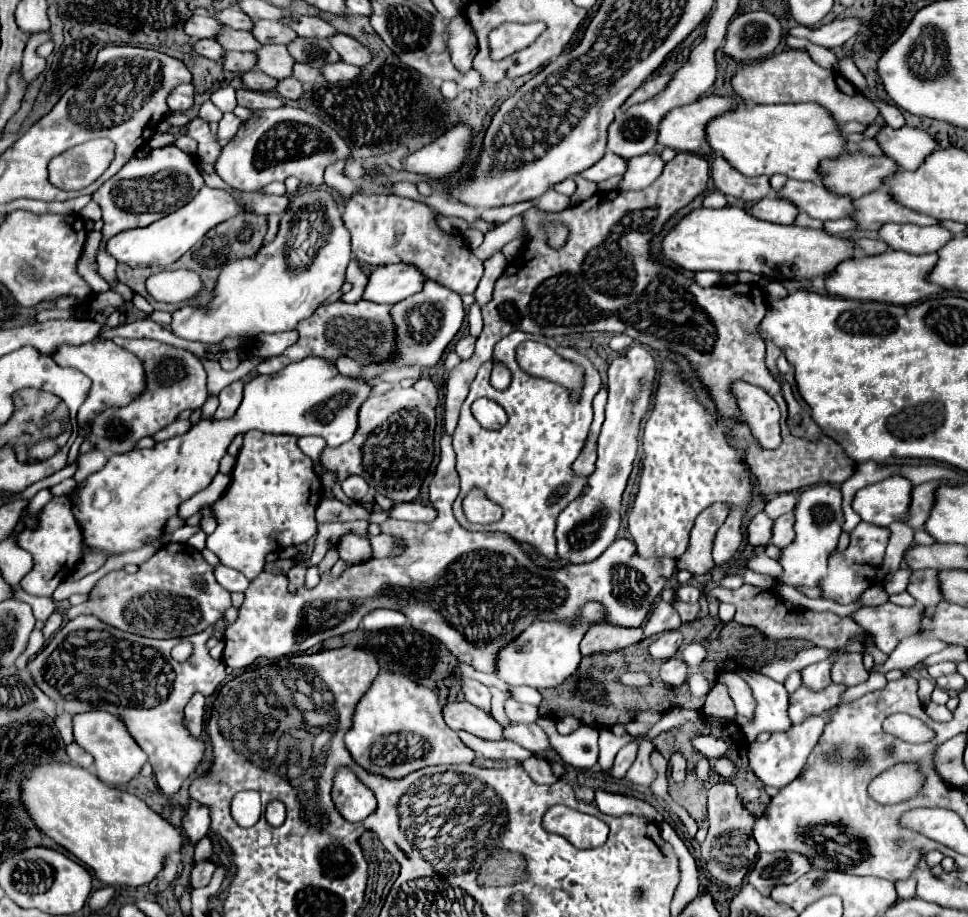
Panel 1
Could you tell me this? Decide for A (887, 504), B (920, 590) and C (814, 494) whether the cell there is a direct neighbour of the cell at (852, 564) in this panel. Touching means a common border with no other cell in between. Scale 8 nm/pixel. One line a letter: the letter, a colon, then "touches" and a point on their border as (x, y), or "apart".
A: touches (874, 524)
B: apart
C: touches (827, 569)

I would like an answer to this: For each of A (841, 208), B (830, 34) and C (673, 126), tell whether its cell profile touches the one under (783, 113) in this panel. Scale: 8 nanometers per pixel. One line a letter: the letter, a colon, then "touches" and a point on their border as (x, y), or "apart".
A: touches (804, 180)
B: apart
C: touches (715, 117)

